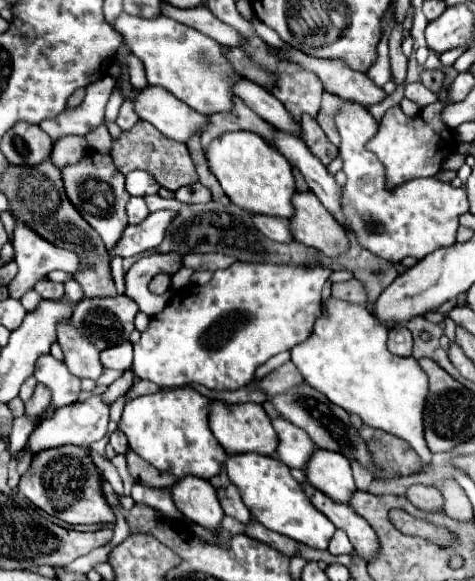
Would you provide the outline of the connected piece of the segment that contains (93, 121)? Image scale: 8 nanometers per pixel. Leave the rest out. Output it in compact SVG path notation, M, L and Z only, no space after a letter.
M109 75L91 83L87 87L87 95L83 103L75 109L65 109L59 117L41 121L39 127L53 139L61 139L65 135L89 135L95 127L103 123L103 111L111 95L111 79Z

